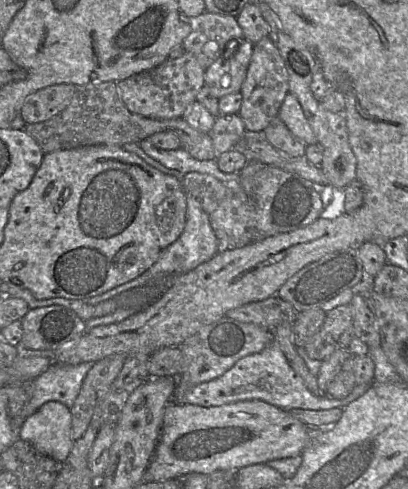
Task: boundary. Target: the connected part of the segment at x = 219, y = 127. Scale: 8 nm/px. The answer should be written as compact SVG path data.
M239 114L219 115L208 133L212 139L217 158L230 150L244 136L246 130Z

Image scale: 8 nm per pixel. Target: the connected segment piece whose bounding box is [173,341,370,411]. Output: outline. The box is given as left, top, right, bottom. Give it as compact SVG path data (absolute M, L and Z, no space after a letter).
M274 341L261 352L241 358L220 377L200 383L186 391L178 390L179 375L176 378L177 388L173 396L175 402L212 407L238 401L262 400L285 411L293 408L307 410L343 409L362 396L370 387L370 384L356 384L351 393L343 399L334 399L327 395L315 395L309 391L301 376L292 368L282 350Z

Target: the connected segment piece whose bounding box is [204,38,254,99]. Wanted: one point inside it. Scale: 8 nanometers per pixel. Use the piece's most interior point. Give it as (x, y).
(225, 76)

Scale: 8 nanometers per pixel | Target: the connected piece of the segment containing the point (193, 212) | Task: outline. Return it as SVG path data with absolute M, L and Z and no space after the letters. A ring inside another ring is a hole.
M186 193L186 201L187 214L183 232L174 243L161 253L158 260L149 269L133 280L127 282L130 284L130 288L144 285L153 280L160 280L166 276L185 274L209 261L219 253L220 242L211 226L209 215L190 194Z

